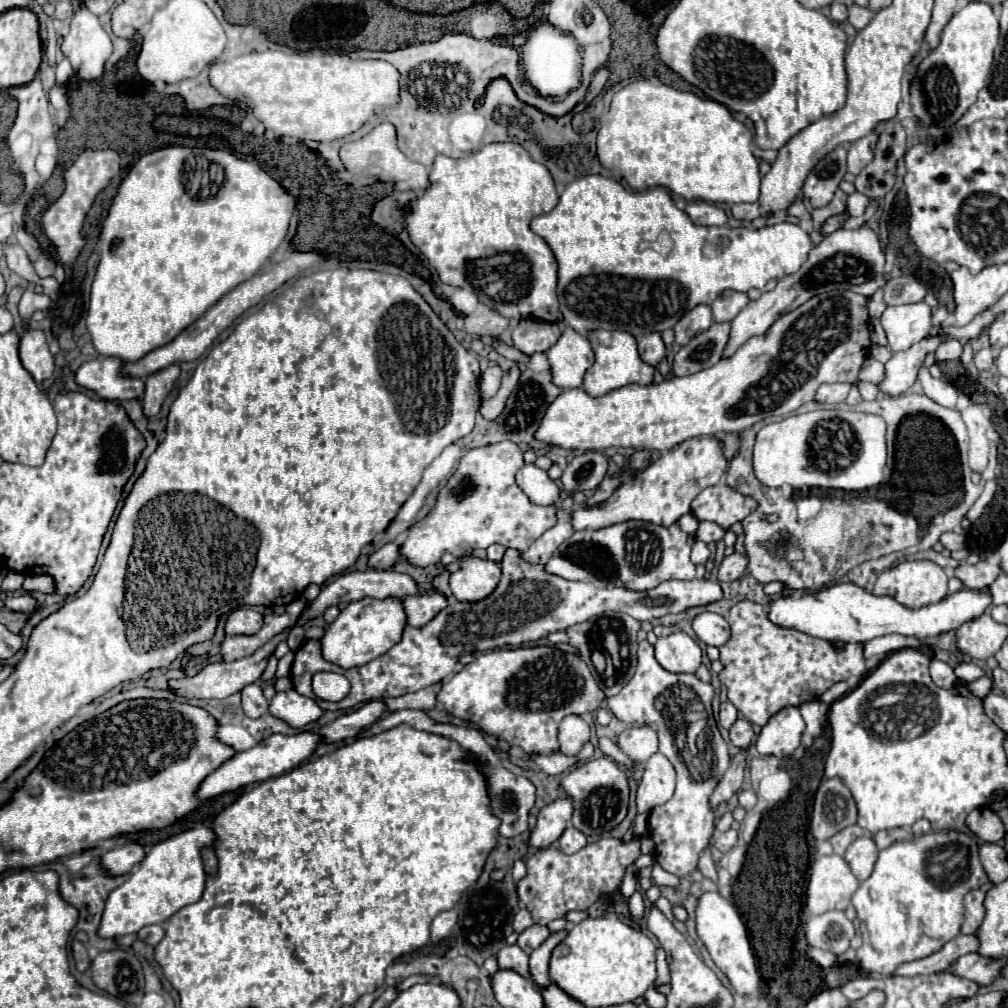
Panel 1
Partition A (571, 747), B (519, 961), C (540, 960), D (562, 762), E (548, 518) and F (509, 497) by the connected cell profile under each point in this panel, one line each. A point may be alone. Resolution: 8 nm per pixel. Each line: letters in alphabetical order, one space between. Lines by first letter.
A
B
C
D
E F

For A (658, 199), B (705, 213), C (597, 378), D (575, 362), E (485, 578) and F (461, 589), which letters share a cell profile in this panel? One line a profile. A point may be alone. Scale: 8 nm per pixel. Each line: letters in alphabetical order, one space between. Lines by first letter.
A
B
C
D
E F

